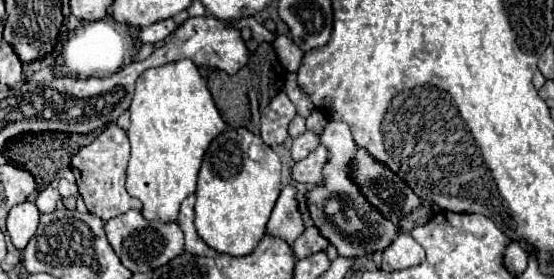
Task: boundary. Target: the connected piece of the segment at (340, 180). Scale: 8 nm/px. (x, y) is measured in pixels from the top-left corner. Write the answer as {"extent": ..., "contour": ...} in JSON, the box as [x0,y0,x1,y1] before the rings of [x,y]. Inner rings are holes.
{"extent":[305,121,401,259],"contour":[[[329,121],[321,135],[321,145],[325,145],[329,153],[327,163],[323,165],[323,183],[305,193],[307,209],[315,227],[337,249],[339,257],[357,259],[373,255],[377,251],[385,251],[401,233],[401,229],[393,225],[389,219],[383,219],[383,215],[379,215],[379,211],[375,211],[375,207],[371,207],[371,203],[363,199],[363,193],[359,191],[359,187],[355,187],[355,181],[349,177],[351,159],[357,151],[349,125],[343,121]]]}

